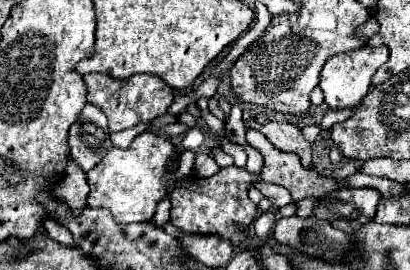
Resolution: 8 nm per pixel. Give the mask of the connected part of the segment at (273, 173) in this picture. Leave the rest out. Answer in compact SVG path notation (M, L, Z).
M246 129L246 141L263 155L264 168L262 168L262 178L266 182L274 182L274 184L280 184L280 186L288 188L288 192L292 194L294 202L300 202L304 198L328 198L332 192L338 192L340 188L346 188L344 182L338 182L334 178L326 178L326 176L318 174L316 170L302 168L300 158L296 154L284 154L284 152L276 150L267 138L256 130Z

